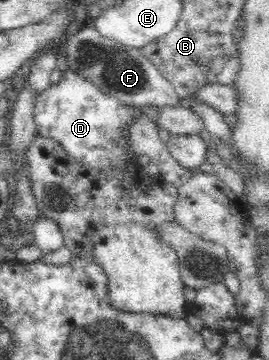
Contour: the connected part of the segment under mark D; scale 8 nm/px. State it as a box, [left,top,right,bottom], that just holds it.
[33,69,158,172]

